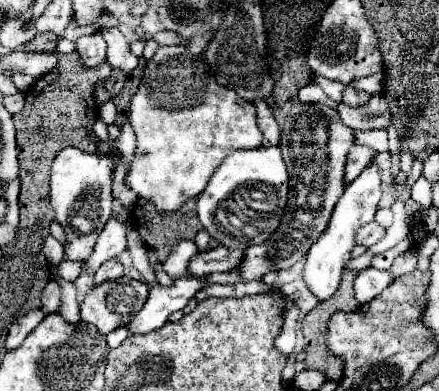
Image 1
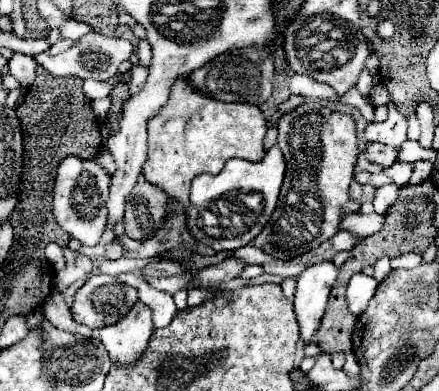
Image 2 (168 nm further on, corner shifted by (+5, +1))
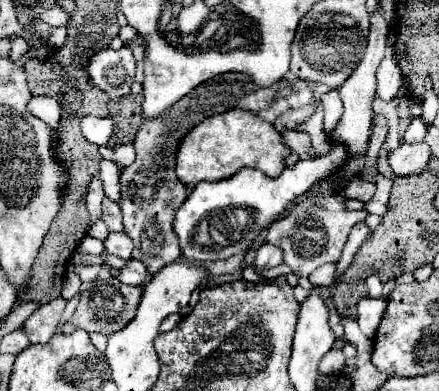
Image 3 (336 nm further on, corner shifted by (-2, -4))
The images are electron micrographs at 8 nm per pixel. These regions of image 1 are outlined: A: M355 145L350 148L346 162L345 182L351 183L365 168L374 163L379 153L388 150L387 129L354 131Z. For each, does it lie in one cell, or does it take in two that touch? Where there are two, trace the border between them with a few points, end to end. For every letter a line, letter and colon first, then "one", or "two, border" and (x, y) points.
A: two, border (355, 145), (366, 145), (380, 152)

